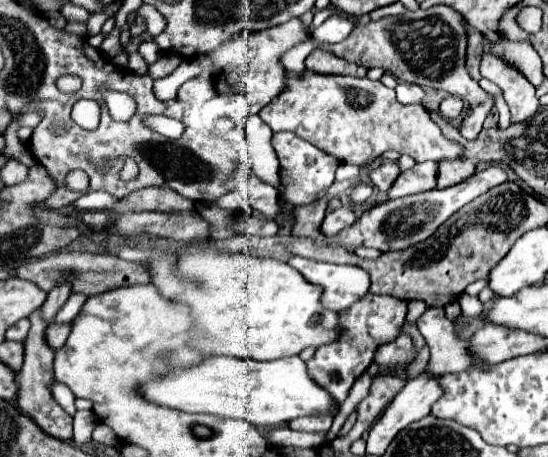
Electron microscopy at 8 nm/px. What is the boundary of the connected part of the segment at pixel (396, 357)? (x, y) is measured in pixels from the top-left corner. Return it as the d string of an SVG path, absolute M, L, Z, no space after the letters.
M403 332L397 340L379 348L375 362L379 364L379 376L395 376L407 382L407 368L417 356L411 334Z

